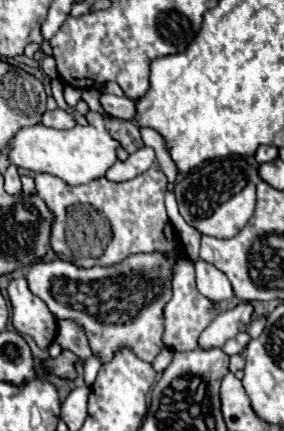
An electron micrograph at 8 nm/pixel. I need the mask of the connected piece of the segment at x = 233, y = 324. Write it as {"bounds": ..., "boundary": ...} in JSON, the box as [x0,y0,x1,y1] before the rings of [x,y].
{"bounds":[198,303,252,349],"boundary":[[[240,303],[232,309],[226,309],[202,331],[198,347],[200,349],[222,347],[228,339],[236,337],[240,331],[246,331],[250,317],[252,317],[252,307],[248,303]]]}

